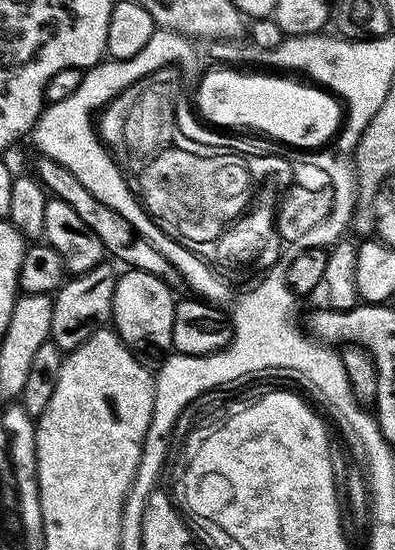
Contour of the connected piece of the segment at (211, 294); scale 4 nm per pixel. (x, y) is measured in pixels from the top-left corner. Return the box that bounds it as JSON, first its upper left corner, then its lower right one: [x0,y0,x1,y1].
[30,29,344,524]

